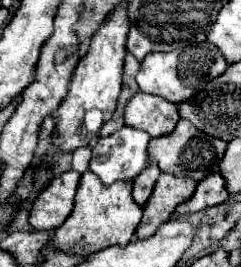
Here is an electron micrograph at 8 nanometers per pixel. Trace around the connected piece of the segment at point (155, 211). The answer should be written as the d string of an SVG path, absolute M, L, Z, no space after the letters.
M161 173L149 201L143 209L143 219L137 227L137 237L153 237L155 231L161 227L161 223L169 221L175 207L183 201L187 201L197 187L195 179L189 177L177 177L169 173Z

